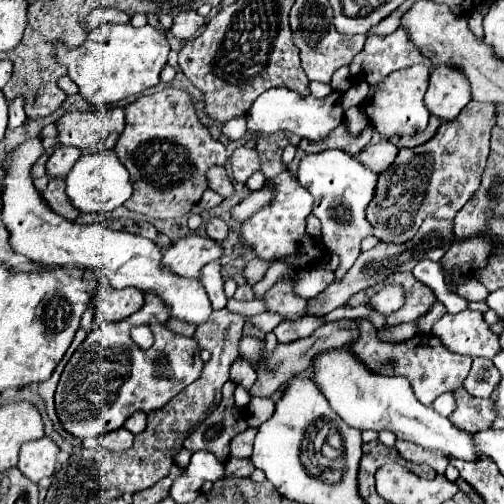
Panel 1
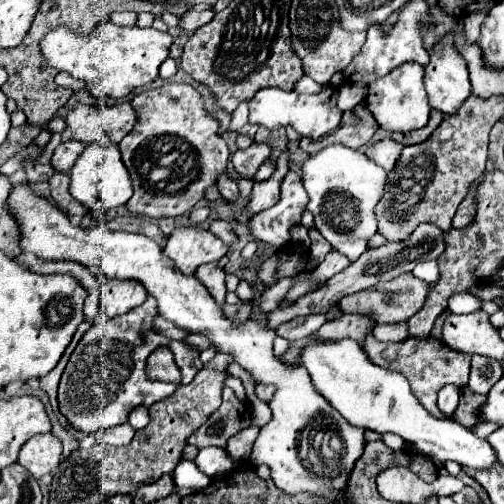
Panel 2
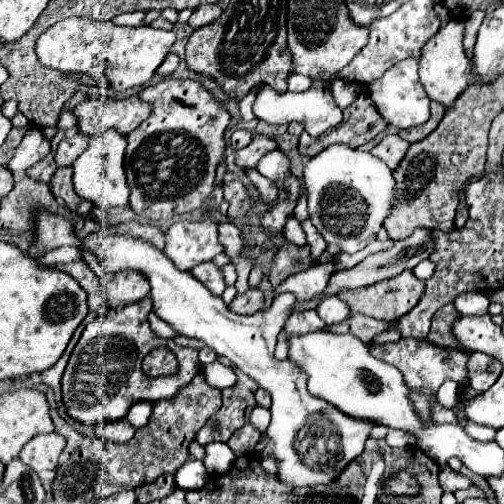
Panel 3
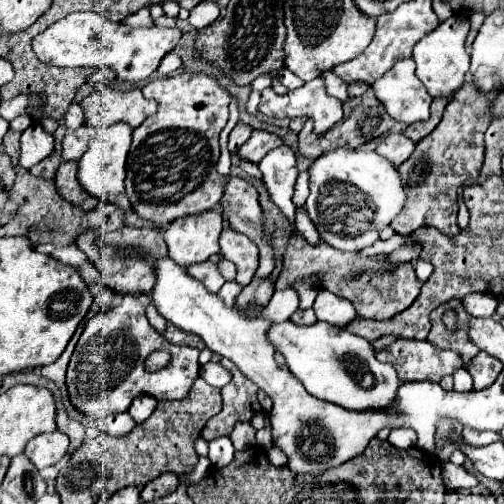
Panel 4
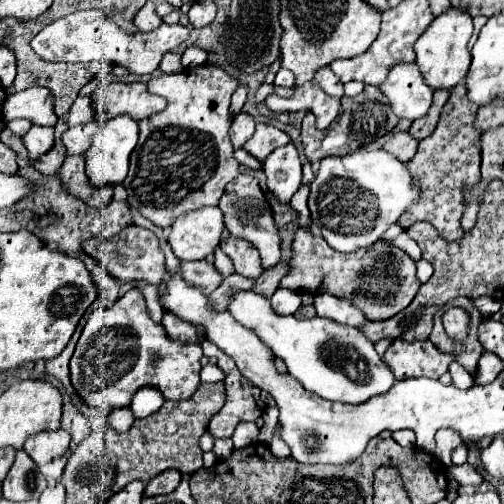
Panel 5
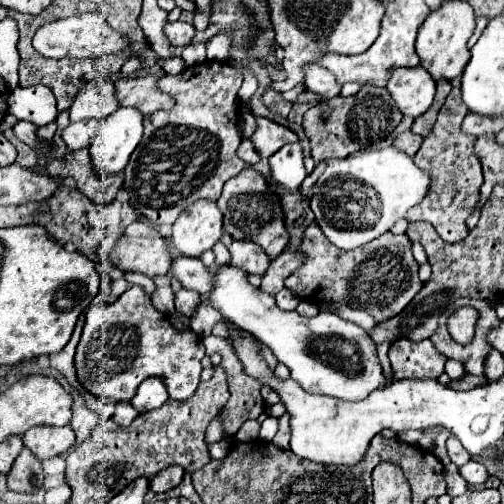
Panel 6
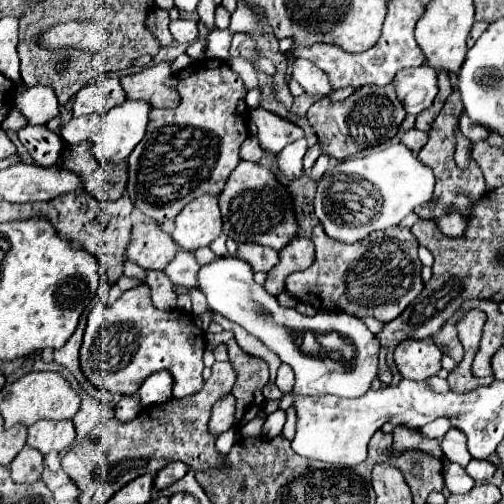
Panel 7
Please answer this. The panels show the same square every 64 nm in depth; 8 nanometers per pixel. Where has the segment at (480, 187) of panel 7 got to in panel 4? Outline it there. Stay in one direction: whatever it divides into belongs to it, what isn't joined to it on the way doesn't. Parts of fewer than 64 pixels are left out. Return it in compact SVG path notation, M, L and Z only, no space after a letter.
M466 82L464 88L460 88L460 92L456 92L456 96L448 102L440 124L424 140L420 140L412 156L398 166L402 186L406 190L406 204L390 222L396 234L410 236L420 226L434 226L446 236L456 236L456 232L460 232L456 224L458 188L480 176L484 162L484 132L492 122L490 106L496 102L500 90L502 88L484 96L478 92L474 82Z

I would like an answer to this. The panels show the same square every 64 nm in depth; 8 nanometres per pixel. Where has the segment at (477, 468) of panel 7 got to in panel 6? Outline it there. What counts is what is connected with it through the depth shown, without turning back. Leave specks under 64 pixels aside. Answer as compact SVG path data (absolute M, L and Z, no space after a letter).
M468 462L468 464L460 466L460 468L458 468L458 472L460 472L460 476L462 476L470 486L484 484L484 482L486 482L486 478L488 478L486 468L484 468L482 464L478 464L478 462Z

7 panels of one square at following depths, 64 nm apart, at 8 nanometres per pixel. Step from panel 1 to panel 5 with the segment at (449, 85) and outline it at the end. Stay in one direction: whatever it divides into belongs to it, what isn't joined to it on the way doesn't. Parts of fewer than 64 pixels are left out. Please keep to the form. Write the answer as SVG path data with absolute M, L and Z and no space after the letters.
M450 8L448 12L440 14L432 26L428 26L428 32L424 32L416 44L416 66L420 68L420 74L424 76L424 82L432 90L452 90L458 82L464 80L468 68L470 68L470 52L468 52L468 40L472 36L472 18L468 12L460 12Z

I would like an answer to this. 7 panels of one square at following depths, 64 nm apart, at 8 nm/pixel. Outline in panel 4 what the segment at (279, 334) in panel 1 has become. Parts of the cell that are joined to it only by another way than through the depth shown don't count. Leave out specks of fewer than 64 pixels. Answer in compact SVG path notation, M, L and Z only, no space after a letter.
M310 308L310 310L298 310L292 318L290 318L292 322L296 322L296 324L314 324L316 322L316 314L314 314L314 310Z

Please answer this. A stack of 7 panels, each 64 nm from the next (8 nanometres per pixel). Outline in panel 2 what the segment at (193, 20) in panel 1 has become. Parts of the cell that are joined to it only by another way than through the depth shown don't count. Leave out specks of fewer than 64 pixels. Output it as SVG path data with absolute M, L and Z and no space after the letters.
M188 10L186 14L180 16L178 26L180 26L184 32L196 32L200 26L208 24L212 18L214 18L214 12L212 12L212 10L204 10L204 12Z

